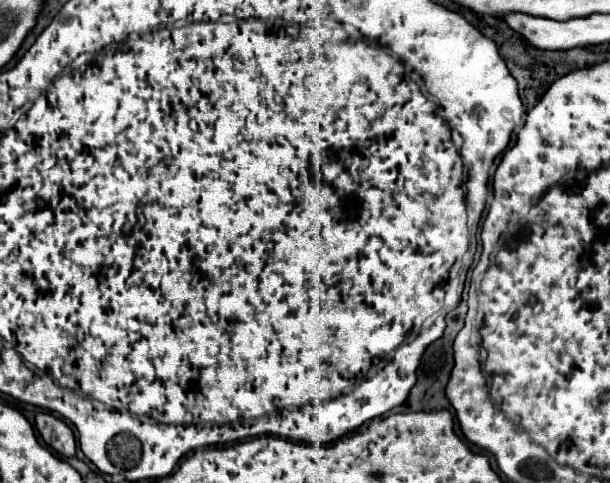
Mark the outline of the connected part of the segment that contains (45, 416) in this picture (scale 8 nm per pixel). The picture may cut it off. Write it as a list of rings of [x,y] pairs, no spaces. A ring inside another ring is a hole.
[[[39,413],[35,417],[35,425],[37,425],[37,431],[41,433],[43,441],[52,450],[65,455],[65,457],[75,455],[75,451],[77,451],[75,435],[73,435],[73,431],[69,429],[69,425],[65,421],[57,419],[51,413]]]

